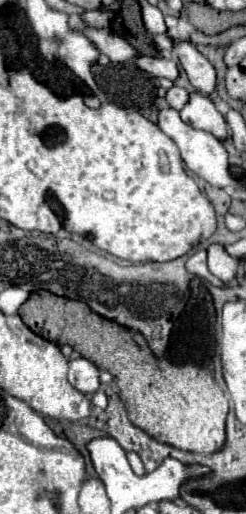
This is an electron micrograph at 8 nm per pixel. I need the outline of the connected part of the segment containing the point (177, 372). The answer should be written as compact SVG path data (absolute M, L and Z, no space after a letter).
M44 290L34 292L28 302L22 304L18 314L38 336L58 346L70 344L86 360L110 372L130 422L158 442L202 454L224 448L224 422L230 406L220 386L204 368L194 364L176 366L166 358L156 358L140 332L126 330L120 324L98 316L84 302L60 298Z

